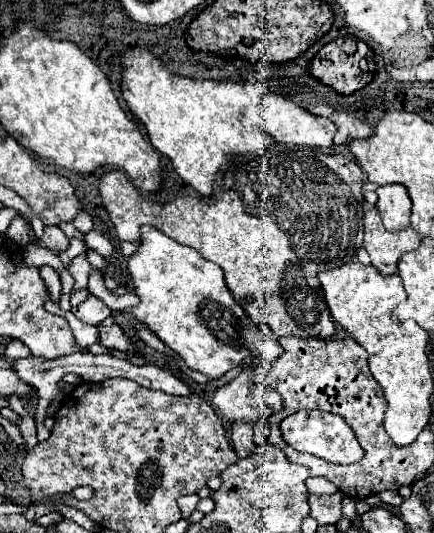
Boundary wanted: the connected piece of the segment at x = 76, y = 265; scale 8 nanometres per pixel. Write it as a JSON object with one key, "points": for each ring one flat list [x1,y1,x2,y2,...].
{"points":[[82,256,74,258,72,268,68,268,68,272,70,272,70,274,72,274,72,278,74,278,74,290,76,290,76,292,78,292,78,290,88,288,88,272,90,272,90,262,88,262,86,258,82,258]]}

